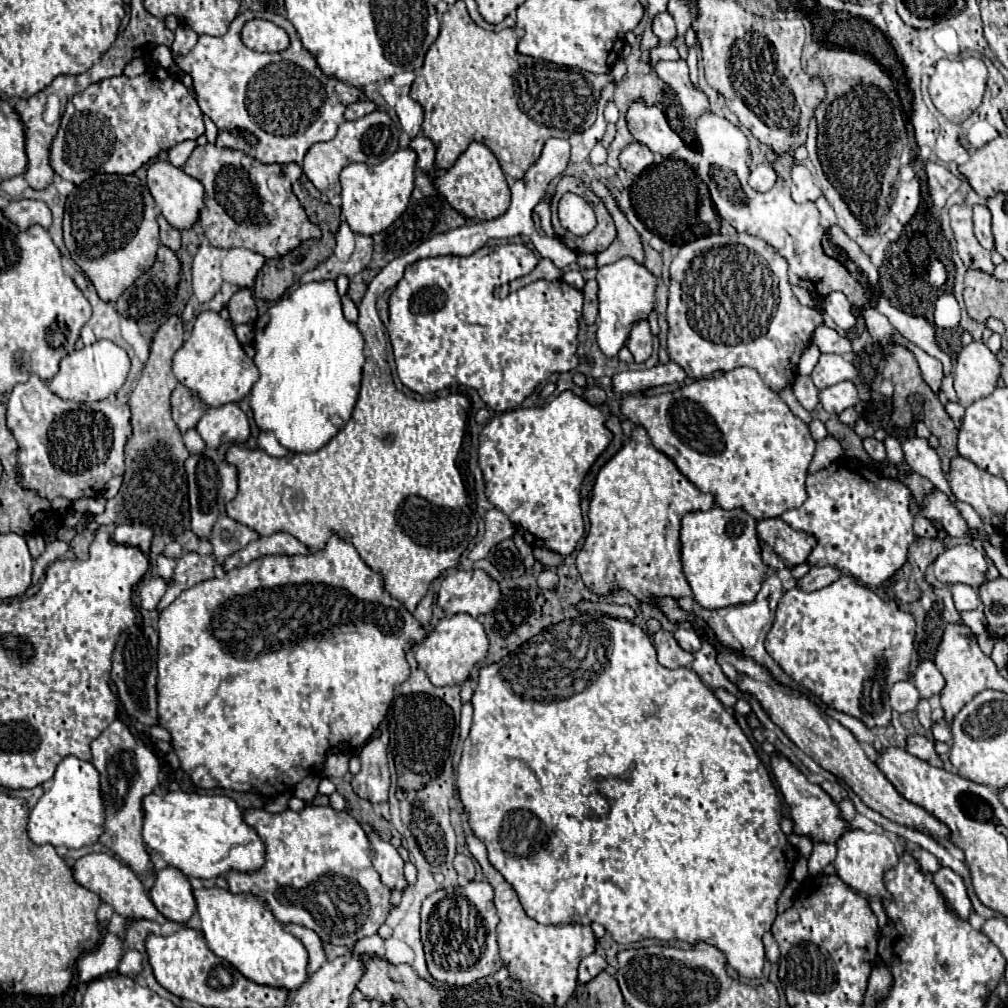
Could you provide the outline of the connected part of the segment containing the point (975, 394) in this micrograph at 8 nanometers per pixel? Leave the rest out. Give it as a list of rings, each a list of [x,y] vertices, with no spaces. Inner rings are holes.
[[[974,341],[960,351],[952,375],[958,403],[970,407],[976,399],[988,397],[996,389],[1000,363],[982,341]]]

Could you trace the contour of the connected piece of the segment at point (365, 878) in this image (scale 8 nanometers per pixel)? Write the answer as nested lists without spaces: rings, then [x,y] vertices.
[[[306,805],[294,813],[290,809],[282,813],[268,813],[264,809],[246,809],[242,815],[244,823],[250,825],[266,847],[264,865],[254,873],[230,871],[226,881],[232,893],[254,893],[270,907],[272,915],[280,923],[296,923],[308,927],[320,935],[320,939],[332,945],[352,947],[358,939],[374,935],[390,913],[390,889],[380,883],[380,877],[370,861],[370,843],[356,819],[346,811],[330,807]]]

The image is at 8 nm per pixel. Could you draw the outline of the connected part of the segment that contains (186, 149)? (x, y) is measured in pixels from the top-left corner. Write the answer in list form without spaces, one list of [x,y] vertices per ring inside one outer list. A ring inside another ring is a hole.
[[[182,141],[182,143],[178,143],[176,147],[172,147],[172,149],[168,151],[168,161],[170,161],[174,167],[182,167],[182,165],[188,161],[190,153],[194,151],[194,147],[196,147],[196,141]]]

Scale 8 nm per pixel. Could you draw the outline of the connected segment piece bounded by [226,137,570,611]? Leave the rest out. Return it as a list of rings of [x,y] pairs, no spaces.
[[[548,139],[538,161],[530,165],[530,169],[524,173],[522,179],[512,183],[512,203],[508,211],[492,221],[480,221],[474,225],[464,225],[458,229],[452,229],[448,233],[440,233],[422,245],[418,249],[396,257],[392,263],[388,263],[370,283],[362,303],[358,305],[360,319],[358,329],[366,341],[366,363],[364,363],[362,376],[362,389],[358,403],[354,407],[352,419],[346,423],[346,427],[330,439],[326,447],[322,447],[316,453],[294,453],[286,455],[282,459],[270,457],[262,449],[248,449],[244,445],[232,445],[226,453],[226,461],[238,469],[240,477],[240,489],[238,495],[226,505],[226,515],[238,523],[248,525],[250,529],[258,531],[260,535],[272,535],[278,531],[286,531],[294,535],[298,541],[308,545],[312,551],[324,549],[326,541],[330,539],[330,531],[334,531],[340,539],[350,537],[352,545],[356,547],[362,561],[374,569],[382,581],[384,589],[408,611],[414,611],[418,601],[426,595],[430,583],[440,577],[442,573],[454,569],[460,563],[462,553],[468,549],[470,541],[476,537],[476,517],[470,509],[470,501],[460,477],[460,471],[456,467],[456,455],[462,445],[464,427],[466,427],[466,411],[471,403],[466,396],[460,393],[442,397],[442,399],[417,400],[406,397],[400,393],[390,375],[390,367],[387,362],[387,336],[386,329],[376,313],[376,299],[386,289],[394,288],[394,285],[402,279],[404,267],[410,263],[424,259],[424,257],[440,257],[440,255],[460,255],[468,257],[480,247],[486,245],[488,239],[498,237],[514,237],[514,235],[526,235],[532,237],[536,233],[532,211],[540,203],[540,199],[546,193],[548,183],[560,175],[570,159],[570,143],[568,139]]]

